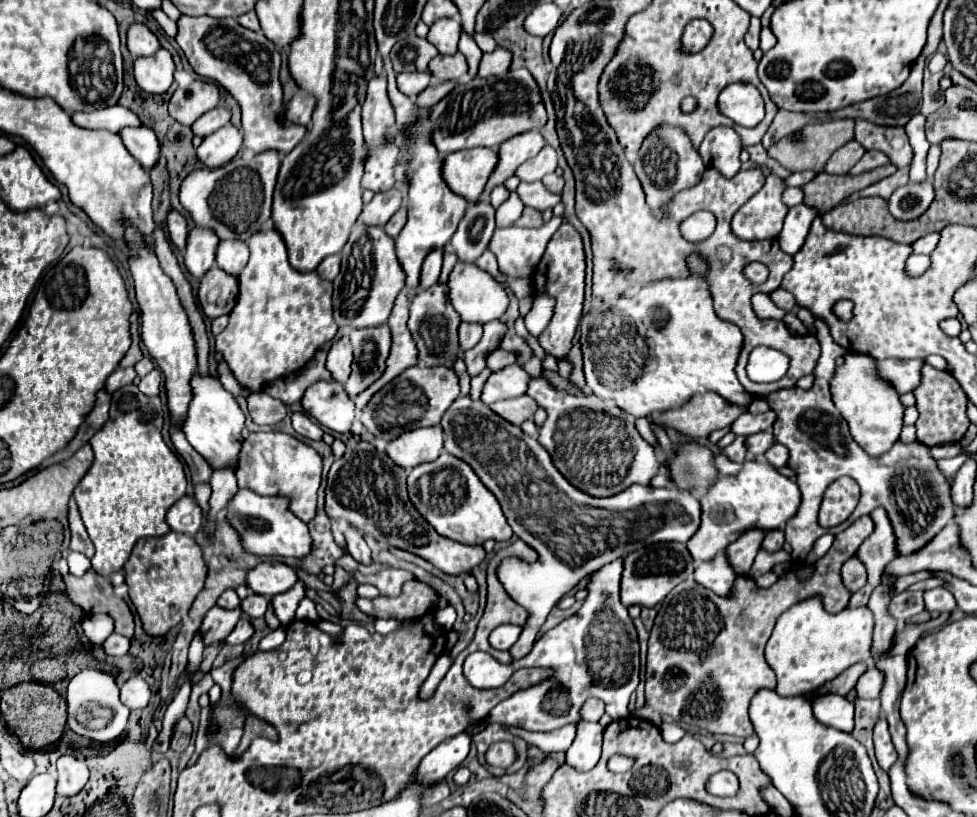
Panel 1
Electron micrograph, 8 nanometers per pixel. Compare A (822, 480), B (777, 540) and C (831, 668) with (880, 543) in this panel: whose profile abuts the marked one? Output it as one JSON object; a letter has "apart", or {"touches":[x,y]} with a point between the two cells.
{"A":{"touches":[890,522]},"B":"apart","C":{"touches":[855,607]}}

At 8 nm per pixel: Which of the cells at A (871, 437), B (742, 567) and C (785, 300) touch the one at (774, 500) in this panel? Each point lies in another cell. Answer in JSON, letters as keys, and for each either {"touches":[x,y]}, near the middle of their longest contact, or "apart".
{"A":"apart","B":{"touches":[742,533]},"C":"apart"}

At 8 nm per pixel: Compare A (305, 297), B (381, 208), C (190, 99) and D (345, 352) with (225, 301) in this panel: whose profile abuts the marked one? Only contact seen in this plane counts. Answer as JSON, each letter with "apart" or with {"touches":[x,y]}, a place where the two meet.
{"A":{"touches":[236,295]},"B":"apart","C":"apart","D":"apart"}

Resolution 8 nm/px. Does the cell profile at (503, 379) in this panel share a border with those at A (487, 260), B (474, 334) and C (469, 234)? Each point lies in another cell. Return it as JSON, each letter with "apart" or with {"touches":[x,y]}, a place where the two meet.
{"A":"apart","B":"apart","C":"apart"}

